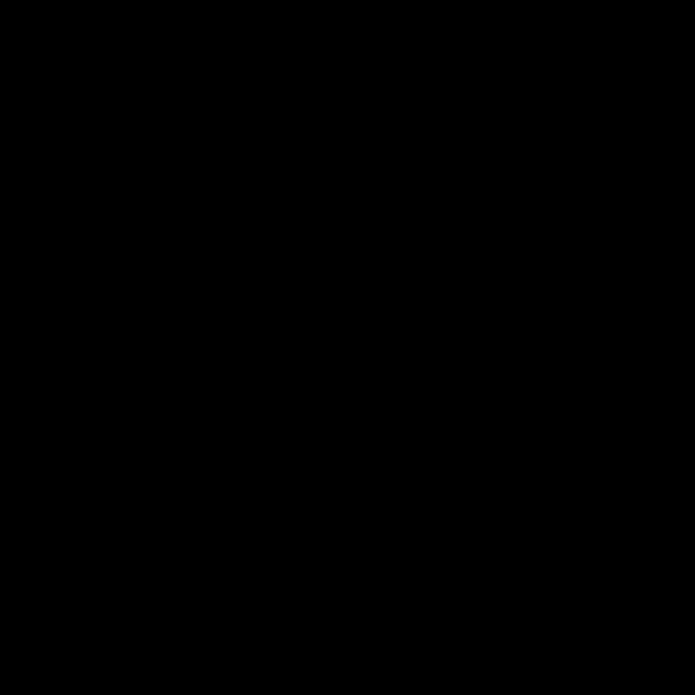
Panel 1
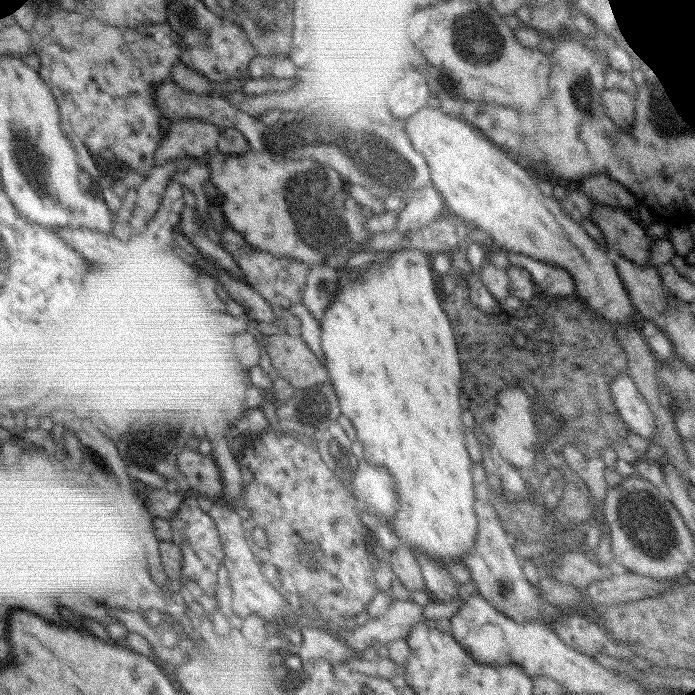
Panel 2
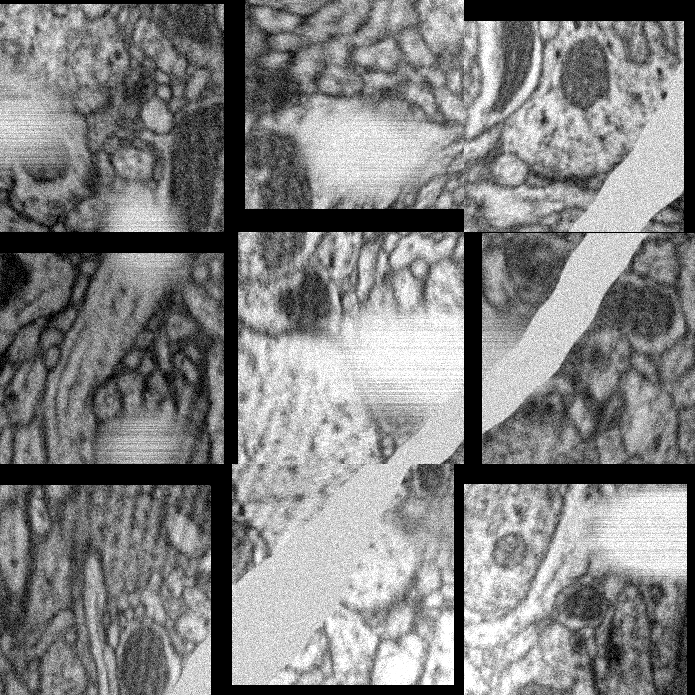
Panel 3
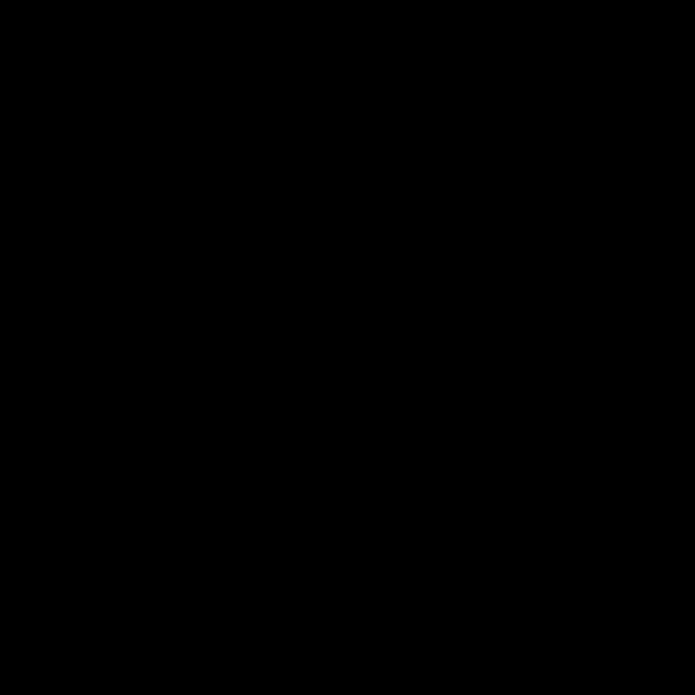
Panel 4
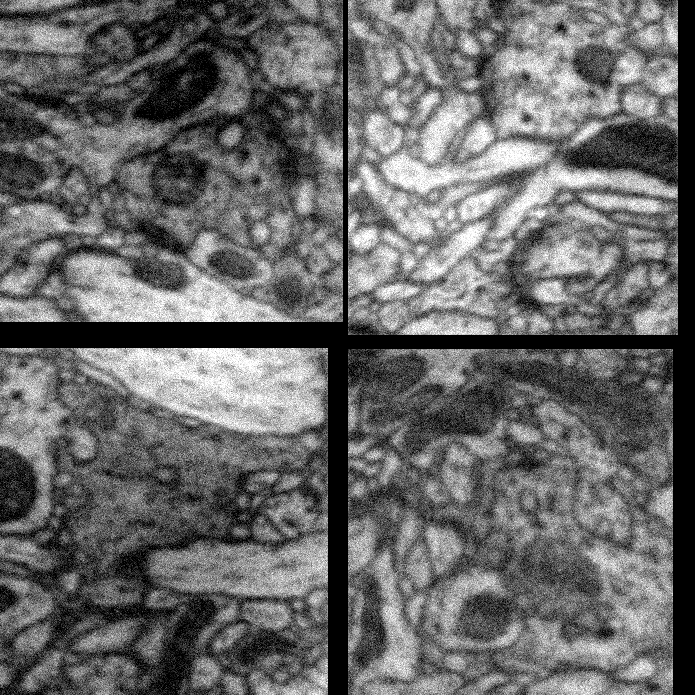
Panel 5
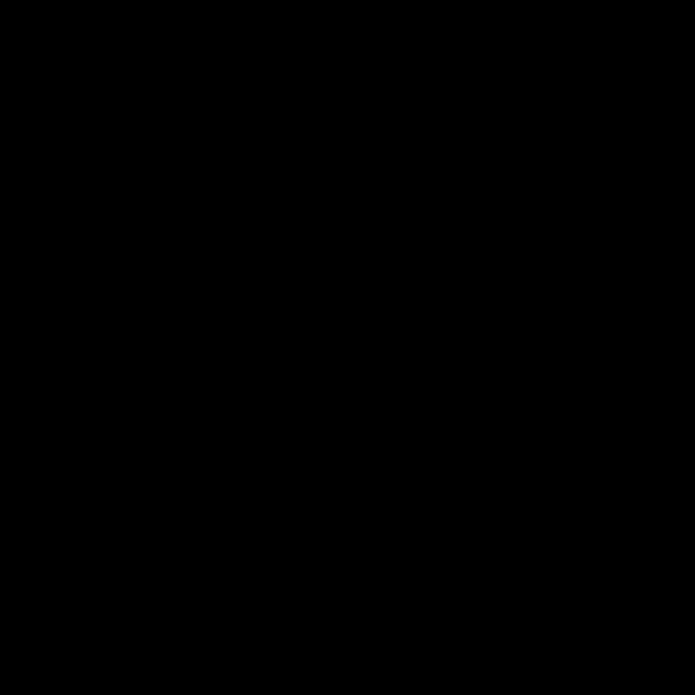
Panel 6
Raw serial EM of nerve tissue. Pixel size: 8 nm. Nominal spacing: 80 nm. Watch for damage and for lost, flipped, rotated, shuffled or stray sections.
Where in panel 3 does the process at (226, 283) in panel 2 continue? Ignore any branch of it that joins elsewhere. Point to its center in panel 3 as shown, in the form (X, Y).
(366, 271)

